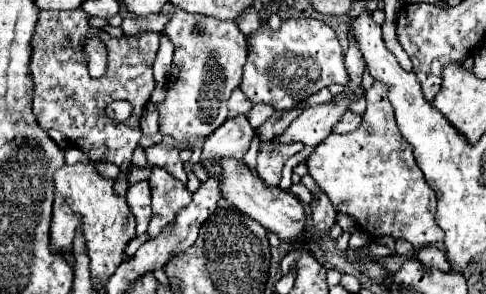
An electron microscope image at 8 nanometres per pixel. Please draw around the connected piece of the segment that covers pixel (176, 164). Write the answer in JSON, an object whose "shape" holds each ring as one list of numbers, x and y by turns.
{"shape":[[157,143,157,145,147,147,145,149,145,155,147,155,149,165,163,167,171,175,175,175,179,181,187,183,187,175,185,175,185,169,183,169,183,161,179,159,177,149,171,149,171,147,165,147,163,143]]}

